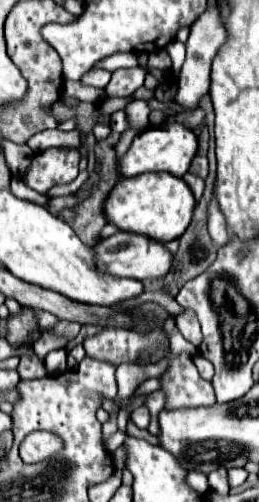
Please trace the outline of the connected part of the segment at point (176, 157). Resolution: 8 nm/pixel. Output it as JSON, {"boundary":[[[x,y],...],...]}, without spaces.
{"boundary":[[[171,121],[161,127],[149,127],[133,139],[129,151],[123,155],[119,163],[119,171],[121,171],[121,177],[135,177],[149,171],[167,171],[177,177],[183,177],[193,157],[197,155],[197,149],[199,149],[199,137],[191,129],[183,127],[181,123]]]}

